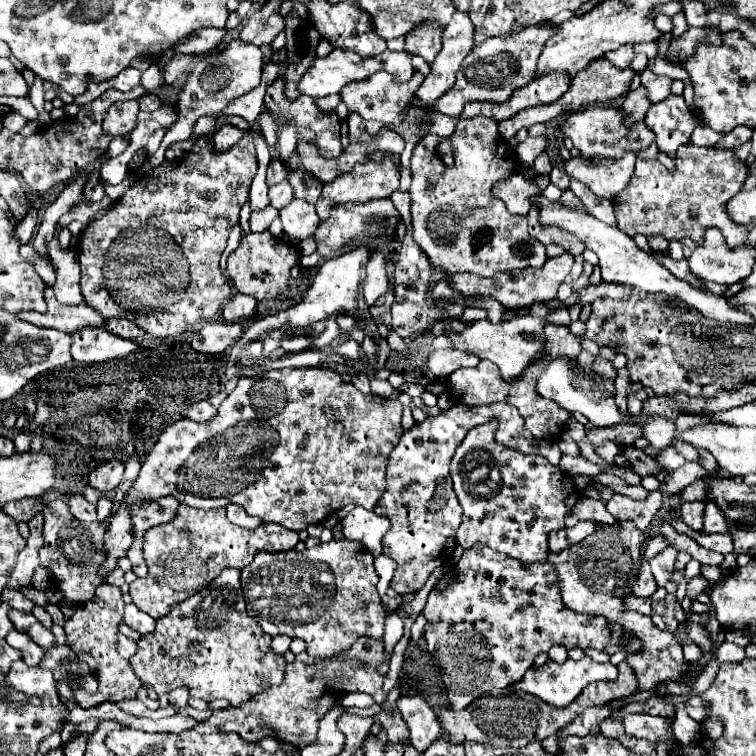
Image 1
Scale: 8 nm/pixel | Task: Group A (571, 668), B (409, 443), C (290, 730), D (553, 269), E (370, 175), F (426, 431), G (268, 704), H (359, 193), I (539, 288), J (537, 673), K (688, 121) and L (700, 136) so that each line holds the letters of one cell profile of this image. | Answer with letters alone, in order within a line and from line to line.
A J
B F
C G
D I
E H
K
L

